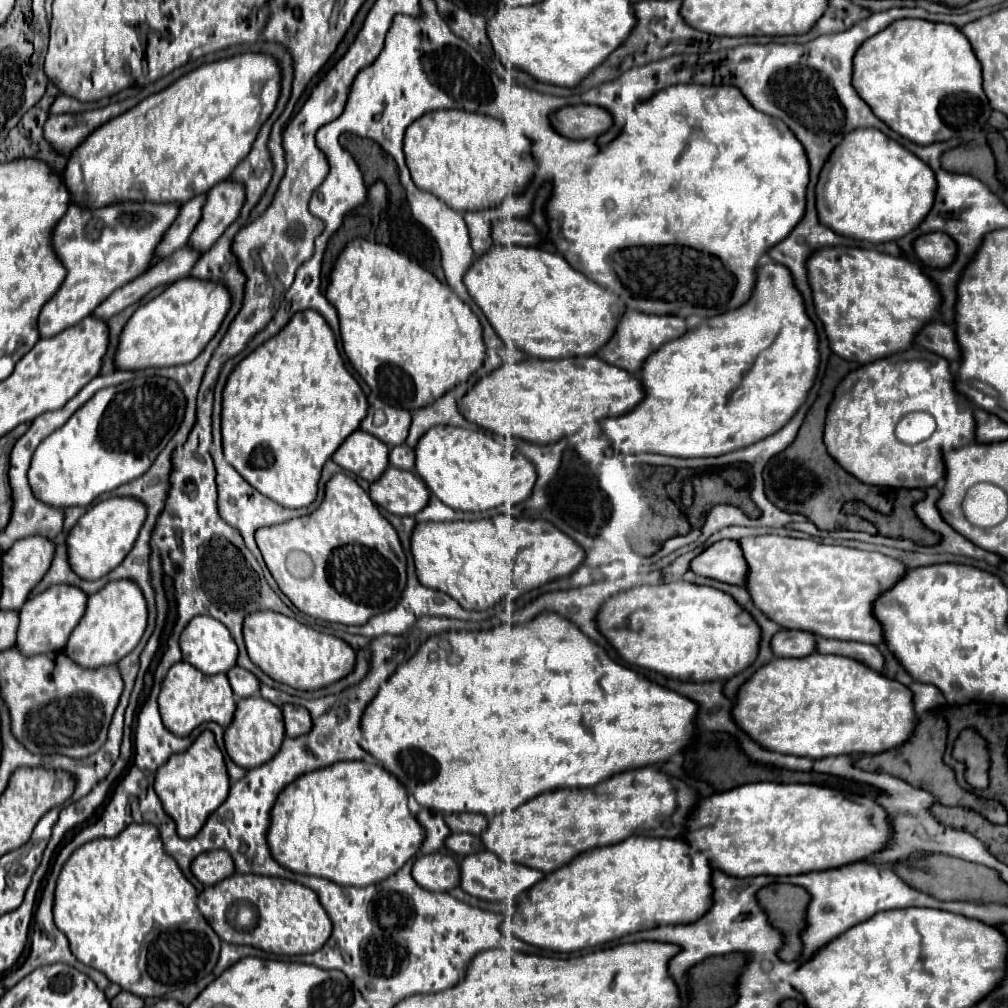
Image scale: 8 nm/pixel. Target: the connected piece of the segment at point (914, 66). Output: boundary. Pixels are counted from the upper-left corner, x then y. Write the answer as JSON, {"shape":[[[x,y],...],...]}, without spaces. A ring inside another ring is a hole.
{"shape":[[[894,21],[856,51],[852,83],[878,119],[918,145],[948,139],[968,141],[972,133],[984,133],[992,115],[982,87],[982,67],[970,41],[948,23]]]}

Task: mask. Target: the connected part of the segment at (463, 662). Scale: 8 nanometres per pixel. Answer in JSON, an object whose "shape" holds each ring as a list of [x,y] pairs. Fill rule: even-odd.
{"shape":[[[540,613],[536,619],[522,623],[522,625],[500,625],[492,631],[452,631],[452,633],[440,633],[430,637],[412,659],[402,663],[392,679],[388,679],[376,699],[366,707],[362,717],[362,735],[360,743],[362,749],[366,749],[372,757],[380,759],[384,769],[388,769],[392,775],[396,775],[406,789],[416,797],[416,801],[422,807],[436,809],[442,813],[482,813],[486,817],[500,815],[504,811],[514,811],[520,805],[528,803],[530,799],[556,789],[586,789],[596,787],[598,783],[640,767],[654,767],[658,763],[670,761],[674,755],[684,753],[686,747],[690,749],[696,737],[696,713],[698,703],[692,699],[678,695],[644,675],[614,663],[608,653],[596,645],[588,635],[584,635],[572,621],[560,617],[558,613]]]}

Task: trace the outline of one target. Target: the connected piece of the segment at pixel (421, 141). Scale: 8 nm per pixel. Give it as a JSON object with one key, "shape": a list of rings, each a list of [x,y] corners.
{"shape":[[[442,109],[426,113],[406,131],[404,153],[414,183],[442,199],[460,213],[498,207],[508,195],[520,195],[536,173],[530,153],[530,139],[524,133],[510,133],[494,117]]]}

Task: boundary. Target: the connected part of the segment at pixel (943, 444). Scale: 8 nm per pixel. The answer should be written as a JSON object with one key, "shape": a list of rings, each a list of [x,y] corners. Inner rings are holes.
{"shape":[[[912,347],[902,353],[890,355],[886,359],[874,361],[870,365],[864,365],[852,373],[848,373],[840,385],[836,387],[834,399],[828,407],[826,417],[826,429],[824,429],[824,443],[828,453],[856,479],[868,485],[884,485],[884,487],[896,487],[896,489],[928,489],[938,485],[944,479],[944,449],[956,447],[968,447],[976,439],[976,421],[970,407],[970,401],[958,393],[956,379],[950,373],[950,365],[946,359],[928,353],[924,347]],[[920,407],[926,407],[926,413],[930,413],[936,419],[936,431],[930,439],[918,443],[918,445],[906,445],[896,439],[894,429],[898,421],[910,413],[920,411]]]}

